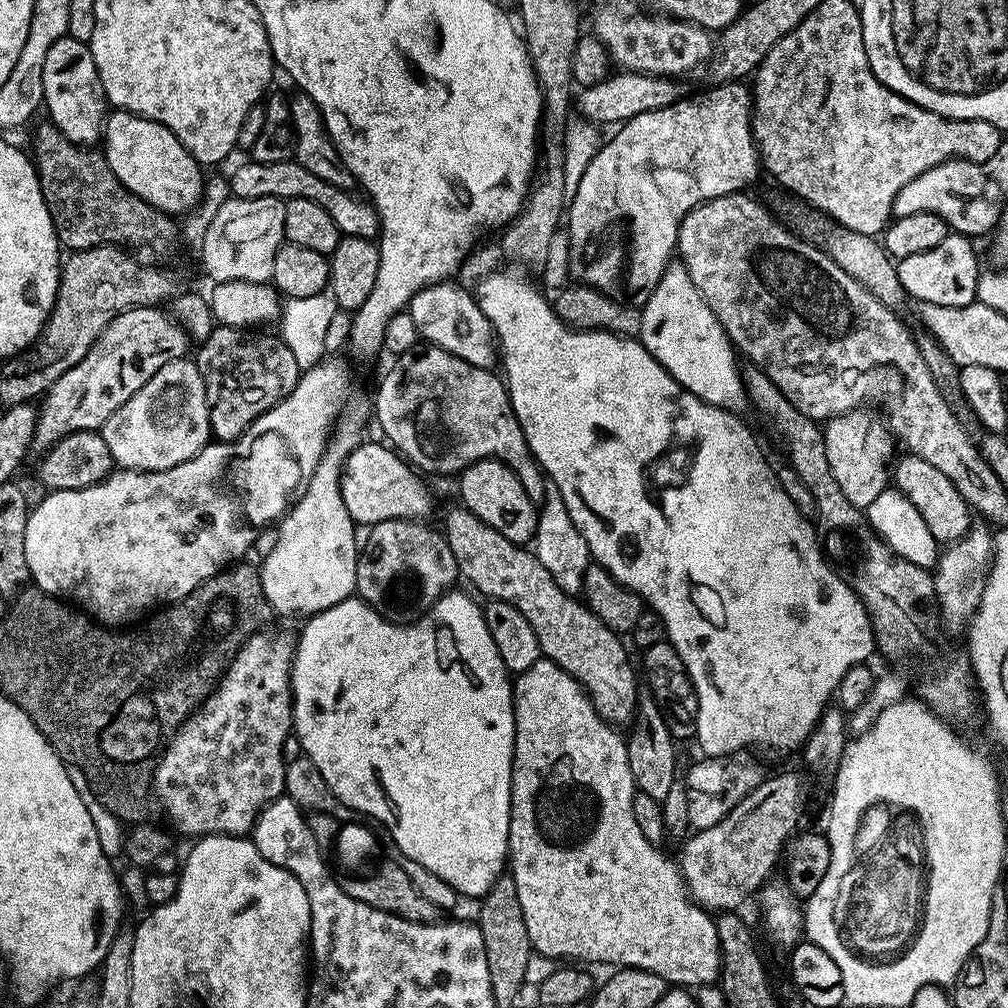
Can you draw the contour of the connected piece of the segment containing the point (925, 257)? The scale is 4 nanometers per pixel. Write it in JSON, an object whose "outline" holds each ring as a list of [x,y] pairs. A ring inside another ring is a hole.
{"outline":[[[950,234],[934,246],[934,250],[922,250],[922,254],[910,254],[910,258],[896,265],[898,278],[905,293],[920,304],[934,306],[966,306],[976,300],[978,278],[982,271],[976,248],[971,239],[959,234]]]}

